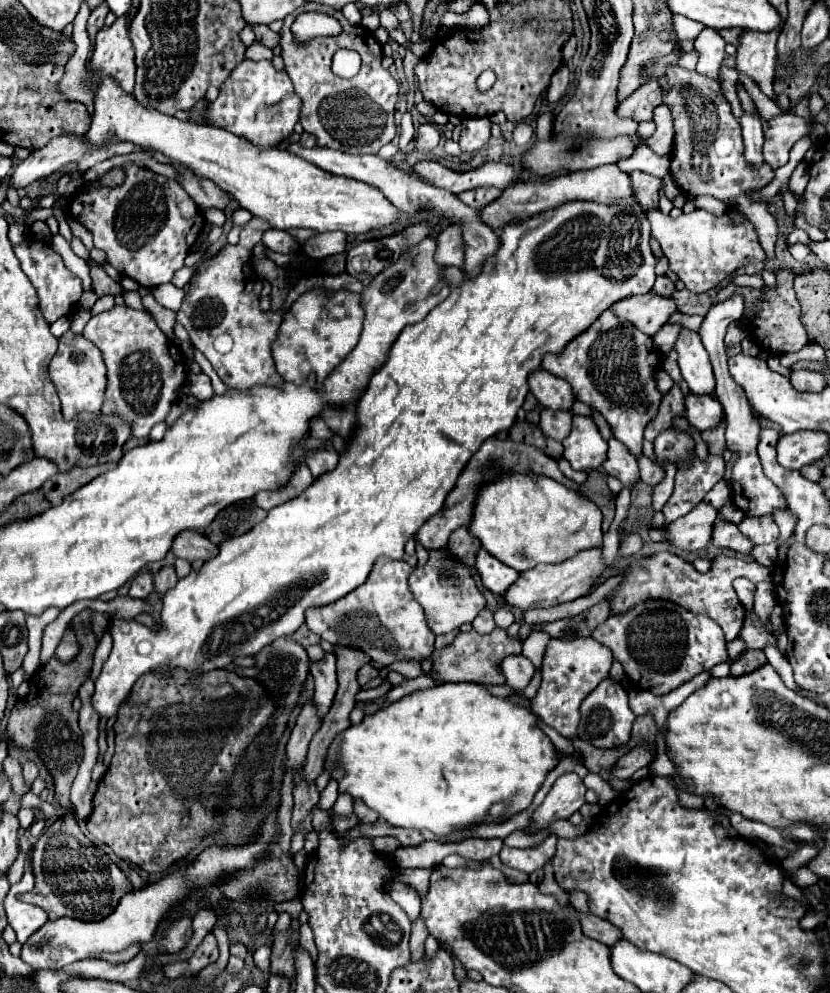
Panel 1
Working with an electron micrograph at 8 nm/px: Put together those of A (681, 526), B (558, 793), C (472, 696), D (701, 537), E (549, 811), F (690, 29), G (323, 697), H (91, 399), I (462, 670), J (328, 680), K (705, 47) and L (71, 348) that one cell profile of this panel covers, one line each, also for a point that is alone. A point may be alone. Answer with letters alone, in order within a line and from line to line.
A D
B E
C
F
G J
H L
I
K

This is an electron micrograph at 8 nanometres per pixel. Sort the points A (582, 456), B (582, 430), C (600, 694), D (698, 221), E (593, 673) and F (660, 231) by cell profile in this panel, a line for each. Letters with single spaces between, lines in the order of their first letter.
A B
C
D F
E

